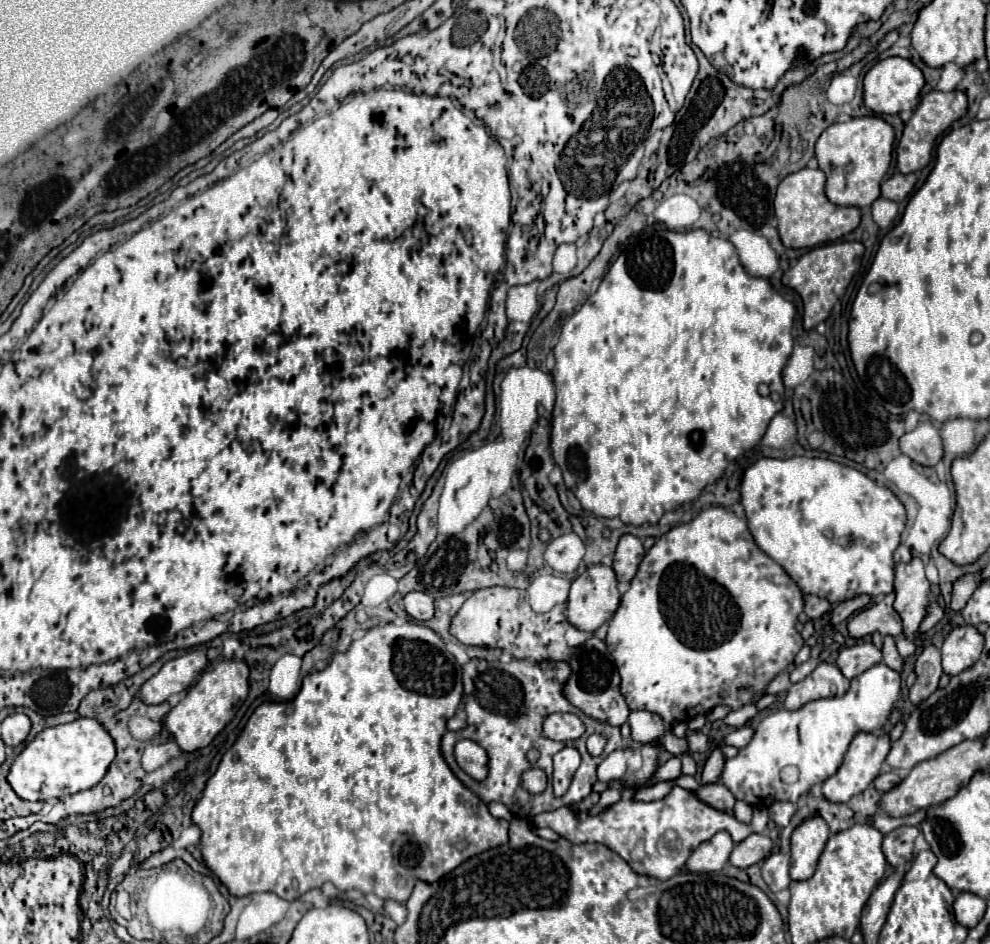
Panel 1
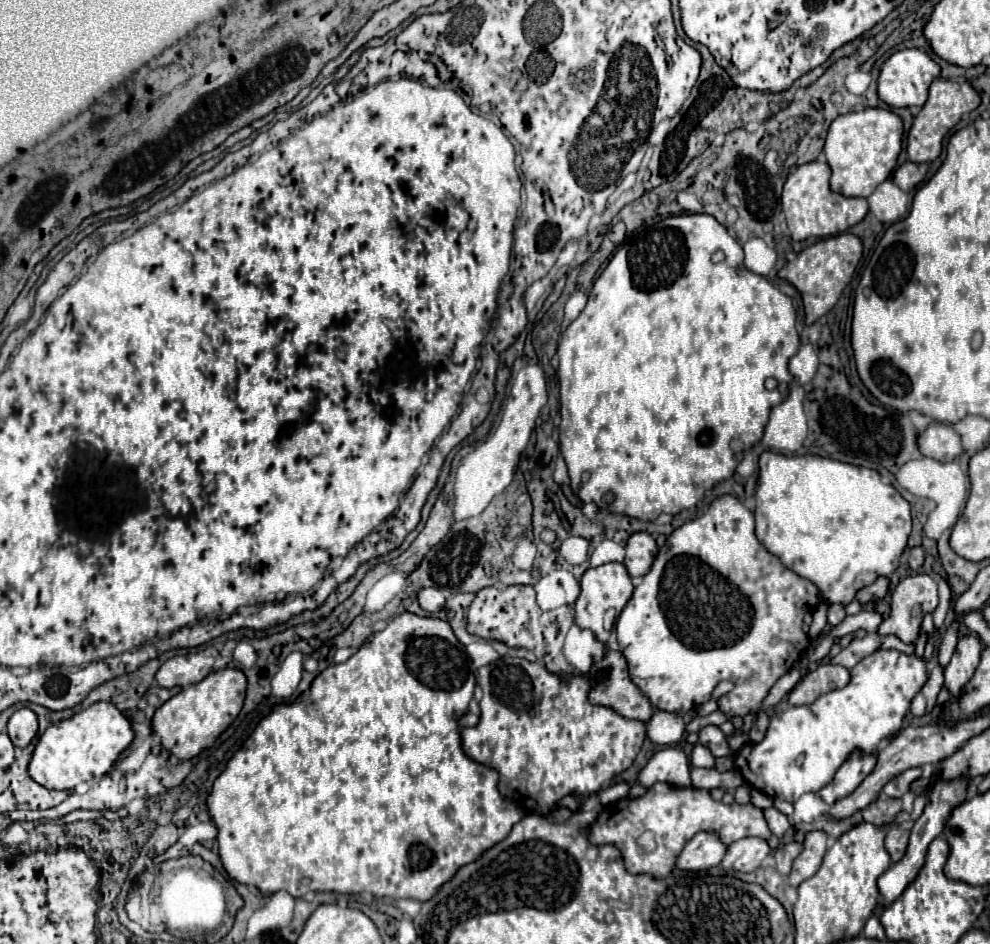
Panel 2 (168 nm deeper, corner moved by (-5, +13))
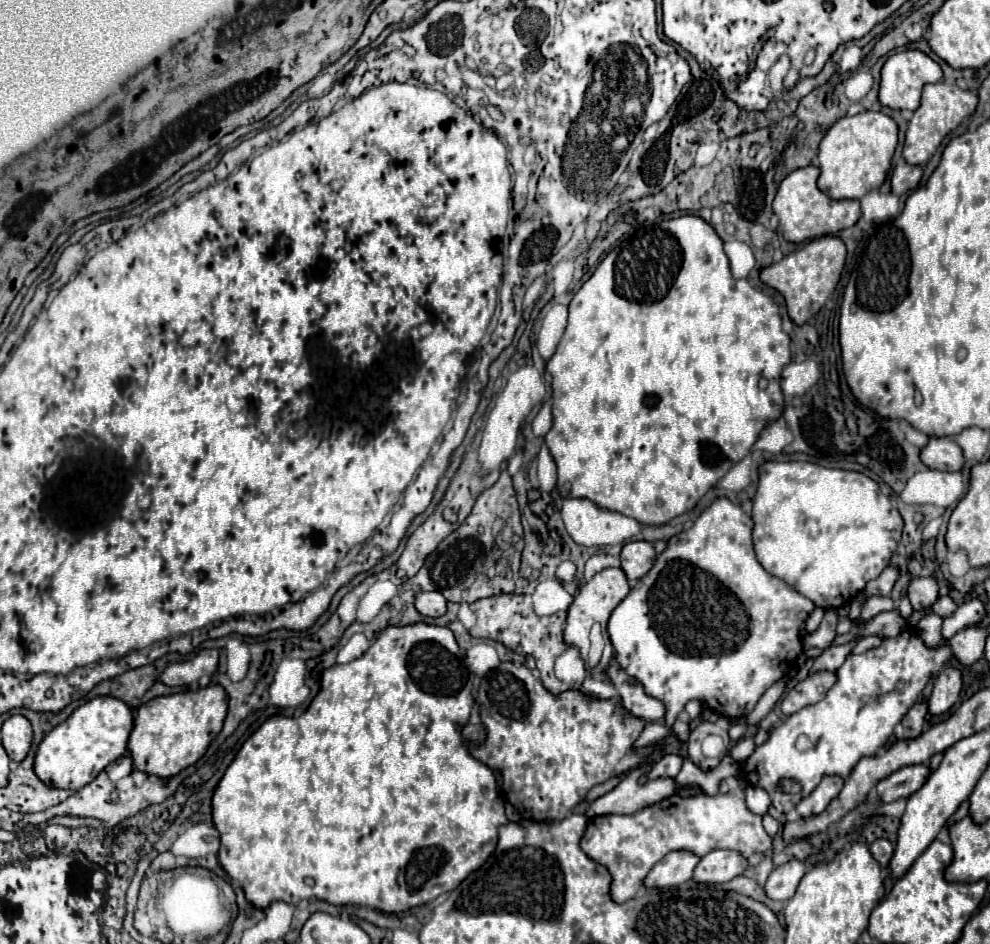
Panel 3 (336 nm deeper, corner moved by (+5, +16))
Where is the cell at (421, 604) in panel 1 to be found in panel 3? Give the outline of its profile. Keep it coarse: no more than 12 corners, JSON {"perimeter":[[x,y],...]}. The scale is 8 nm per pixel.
{"perimeter":[[420,592],[416,610],[438,618],[446,614],[446,600],[440,592]]}

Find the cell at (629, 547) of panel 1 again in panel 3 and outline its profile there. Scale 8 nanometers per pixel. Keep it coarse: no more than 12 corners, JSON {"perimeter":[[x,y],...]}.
{"perimeter":[[650,542],[622,548],[622,570],[640,580],[656,560]]}

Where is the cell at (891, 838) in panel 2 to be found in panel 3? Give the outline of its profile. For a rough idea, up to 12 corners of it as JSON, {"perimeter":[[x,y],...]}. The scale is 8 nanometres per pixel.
{"perimeter":[[886,838],[870,844],[880,868],[888,868],[894,846]]}

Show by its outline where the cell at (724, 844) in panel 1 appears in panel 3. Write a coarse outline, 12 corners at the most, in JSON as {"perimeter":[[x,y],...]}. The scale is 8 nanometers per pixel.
{"perimeter":[[670,852],[644,888],[674,888],[692,878],[698,856]]}

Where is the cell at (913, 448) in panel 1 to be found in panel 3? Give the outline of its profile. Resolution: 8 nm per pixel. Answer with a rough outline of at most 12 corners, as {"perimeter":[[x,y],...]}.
{"perimeter":[[930,438],[922,462],[960,472],[964,454],[954,438]]}

